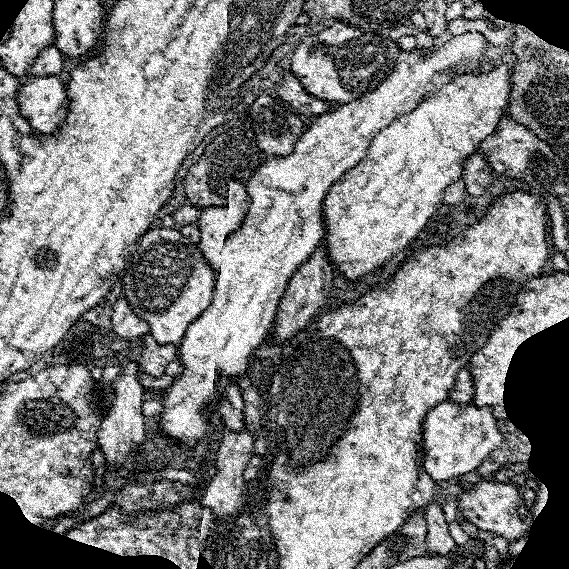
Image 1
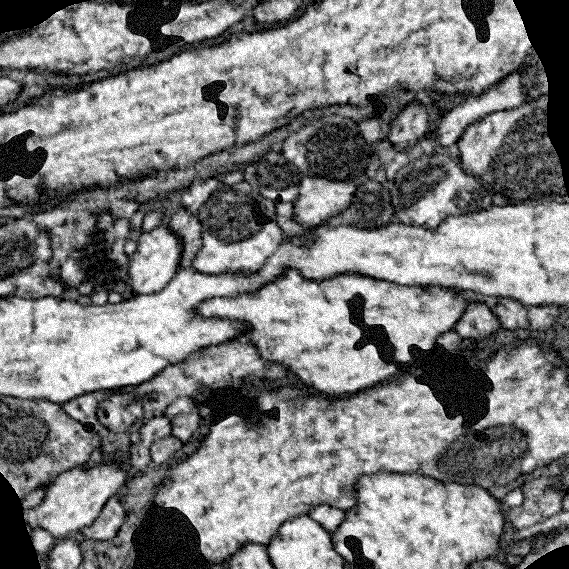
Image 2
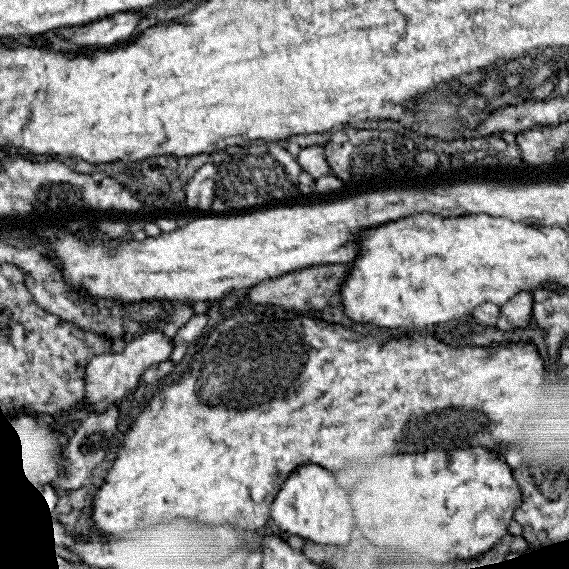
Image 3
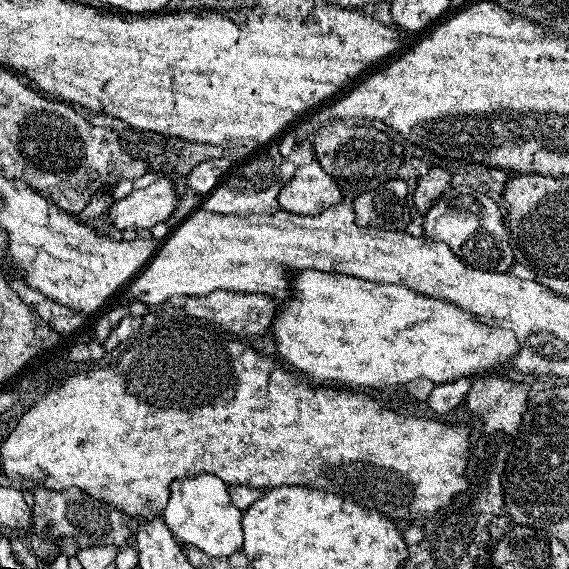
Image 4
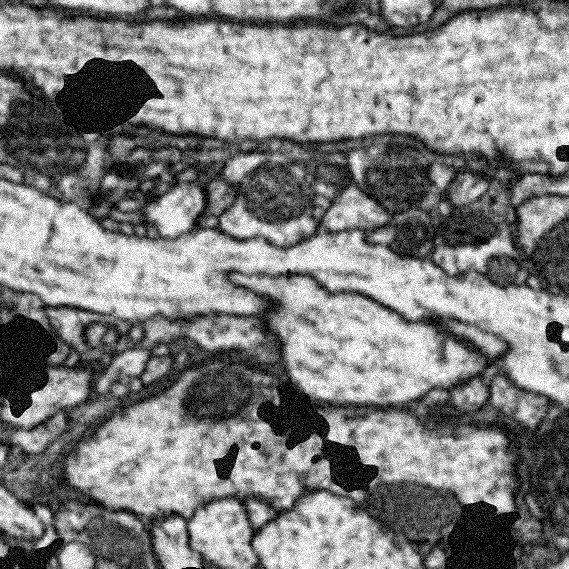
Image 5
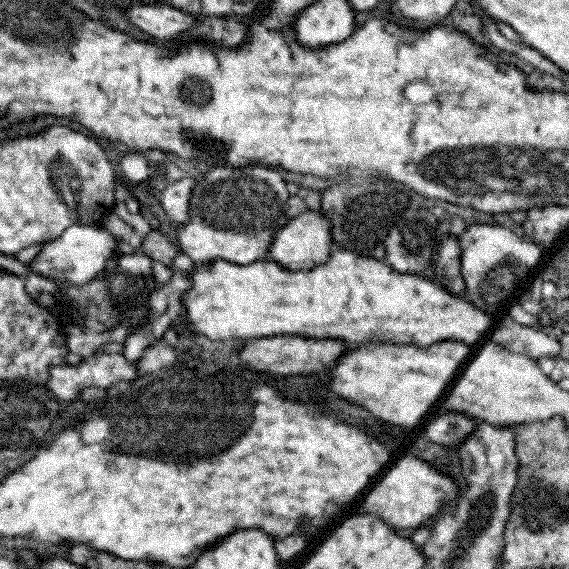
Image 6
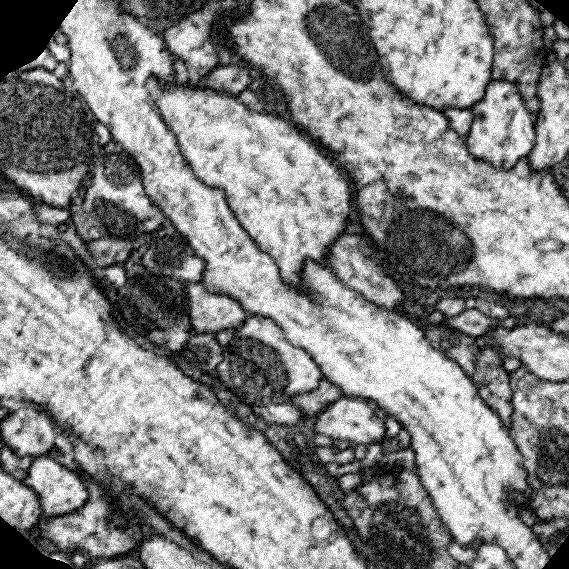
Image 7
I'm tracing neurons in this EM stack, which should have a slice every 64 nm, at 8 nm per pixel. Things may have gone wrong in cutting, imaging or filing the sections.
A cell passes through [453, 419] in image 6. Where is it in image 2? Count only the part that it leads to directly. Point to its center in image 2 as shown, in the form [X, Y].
[480, 321]

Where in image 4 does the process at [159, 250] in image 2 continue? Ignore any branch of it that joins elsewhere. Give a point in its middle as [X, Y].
[142, 209]

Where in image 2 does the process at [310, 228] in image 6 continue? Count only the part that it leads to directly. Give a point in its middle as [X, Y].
[318, 201]

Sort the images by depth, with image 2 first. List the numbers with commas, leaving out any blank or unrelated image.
2, 5, 7, 4, 3, 1, 6

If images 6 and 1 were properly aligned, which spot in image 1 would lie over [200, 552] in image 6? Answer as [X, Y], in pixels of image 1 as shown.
[429, 464]

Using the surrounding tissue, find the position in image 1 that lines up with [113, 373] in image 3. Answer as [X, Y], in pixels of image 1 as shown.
[223, 494]

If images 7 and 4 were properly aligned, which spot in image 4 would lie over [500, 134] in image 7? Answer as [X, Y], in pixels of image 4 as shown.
[198, 506]

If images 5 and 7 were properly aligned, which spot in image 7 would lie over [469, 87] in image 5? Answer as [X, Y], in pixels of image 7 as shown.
[35, 333]

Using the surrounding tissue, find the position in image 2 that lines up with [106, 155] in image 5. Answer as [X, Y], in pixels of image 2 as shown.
[58, 241]

